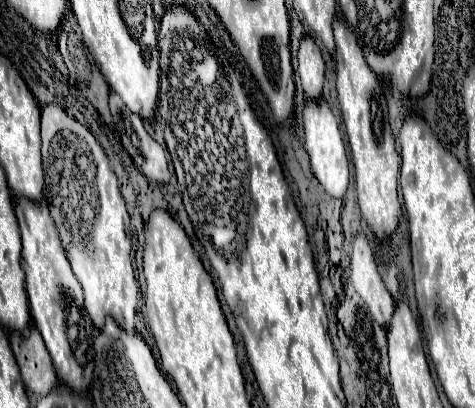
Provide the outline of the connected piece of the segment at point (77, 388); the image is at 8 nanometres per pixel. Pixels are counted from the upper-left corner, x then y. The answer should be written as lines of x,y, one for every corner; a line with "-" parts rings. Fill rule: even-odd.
18,198
16,218
20,222
22,234
22,270
26,274
26,292
30,300
32,320
40,330
46,348
52,356
56,374
66,382
74,392
86,392
92,380
94,360
92,360
92,342
98,332
84,310
84,292
74,276
66,250
62,248
60,234
50,216
48,202
30,202
28,198

